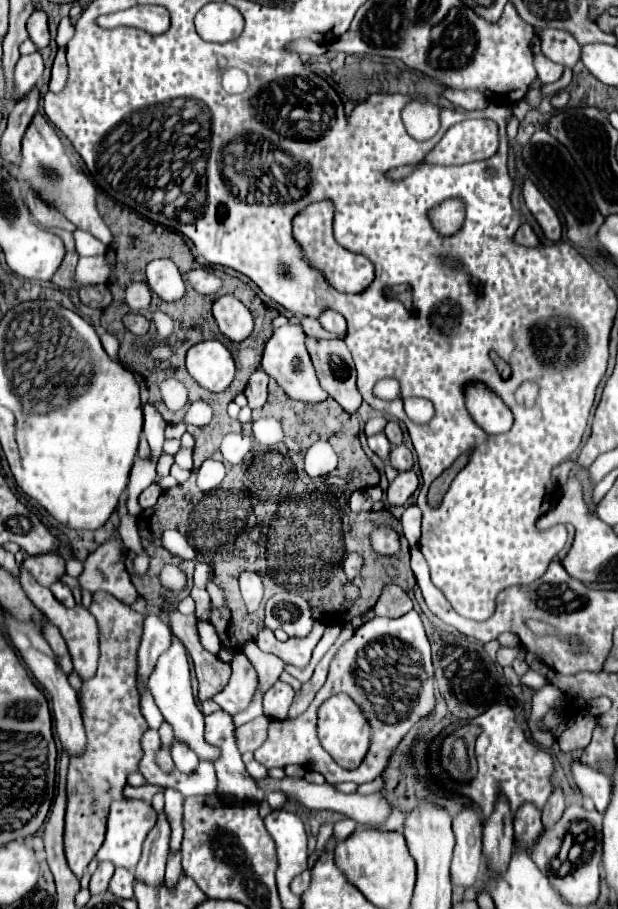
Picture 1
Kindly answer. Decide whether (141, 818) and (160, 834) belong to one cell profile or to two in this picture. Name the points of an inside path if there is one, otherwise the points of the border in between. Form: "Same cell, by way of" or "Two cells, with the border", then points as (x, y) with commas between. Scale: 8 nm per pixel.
Two cells, with the border (133, 873), (135, 872), (137, 863), (140, 861), (145, 839), (148, 837), (149, 831), (152, 830), (152, 828), (156, 825), (159, 815)

